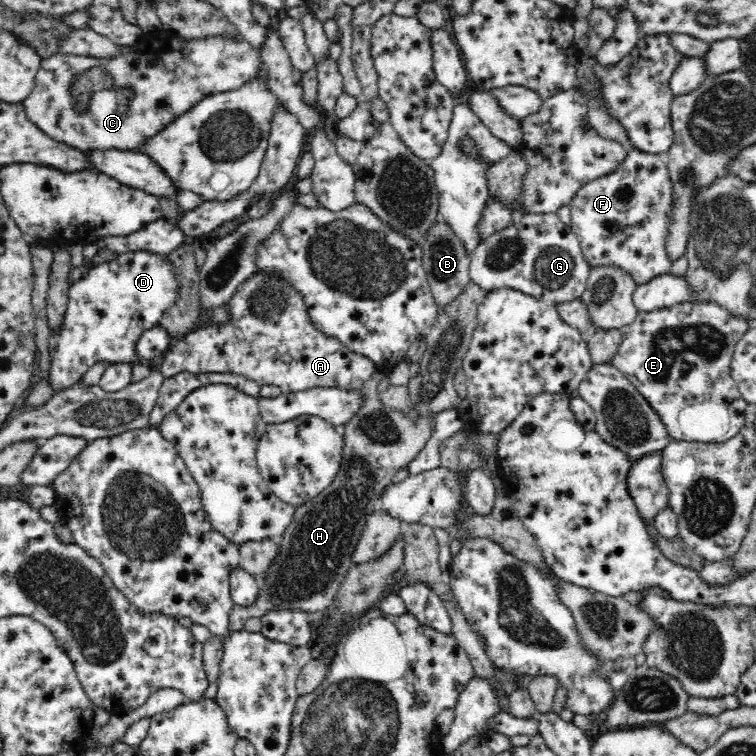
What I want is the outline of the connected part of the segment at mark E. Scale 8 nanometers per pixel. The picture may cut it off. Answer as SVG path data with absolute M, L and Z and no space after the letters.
M708 301L680 302L662 310L638 312L632 324L619 329L622 340L611 360L656 411L670 440L700 444L724 443L745 423L747 402L731 375L737 342L754 323L734 317Z

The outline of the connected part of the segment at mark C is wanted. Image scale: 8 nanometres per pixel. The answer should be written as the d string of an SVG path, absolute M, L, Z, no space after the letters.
M163 28L145 32L135 44L108 58L58 52L42 59L33 91L23 106L28 118L59 143L85 153L110 149L144 153L146 141L166 128L167 124L184 116L208 95L240 88L257 76L262 67L261 52L240 36L186 39Z

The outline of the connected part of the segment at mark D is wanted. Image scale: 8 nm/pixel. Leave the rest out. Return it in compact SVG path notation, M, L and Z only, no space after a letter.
M146 250L116 253L116 258L112 261L90 267L75 283L71 282L63 325L49 338L49 379L56 392L76 384L76 381L81 380L86 371L100 360L110 365L139 363L140 356L136 352L138 339L147 330L158 326L163 312L174 306L178 299L179 280L167 255Z

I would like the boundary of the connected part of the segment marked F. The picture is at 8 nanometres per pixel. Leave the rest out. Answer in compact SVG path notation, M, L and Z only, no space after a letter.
M631 148L616 170L590 180L578 188L568 206L570 207L569 226L578 237L582 253L591 267L604 264L619 266L623 270L629 270L637 285L644 284L670 270L672 262L668 261L665 243L670 224L666 212L672 210L672 181L662 155Z

